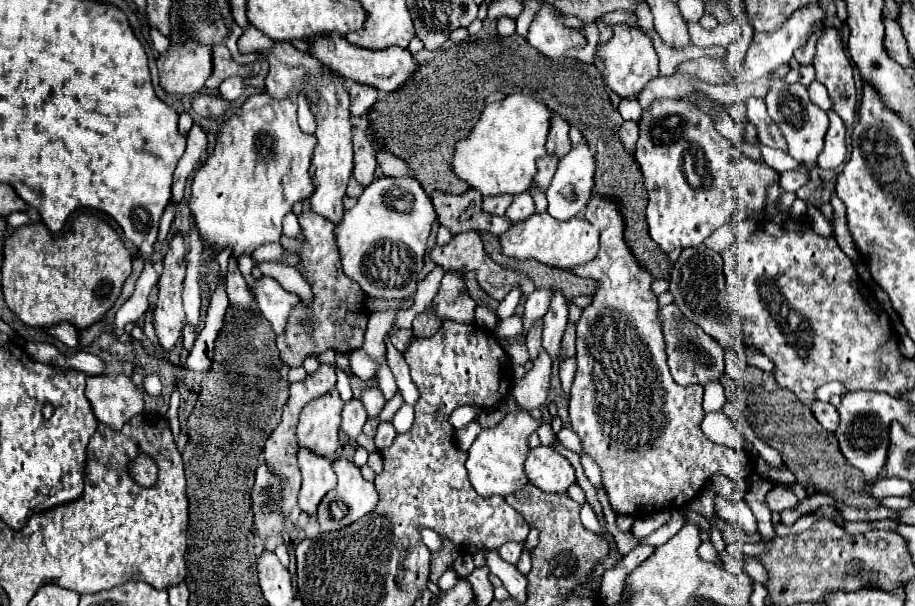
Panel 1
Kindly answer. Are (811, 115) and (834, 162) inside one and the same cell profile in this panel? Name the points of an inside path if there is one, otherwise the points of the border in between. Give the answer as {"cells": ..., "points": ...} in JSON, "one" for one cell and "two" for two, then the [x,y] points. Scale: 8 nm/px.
{"cells":"two","points":[[815,165],[816,160],[819,158],[819,155],[823,150],[825,135],[827,134],[830,125],[828,112]]}

